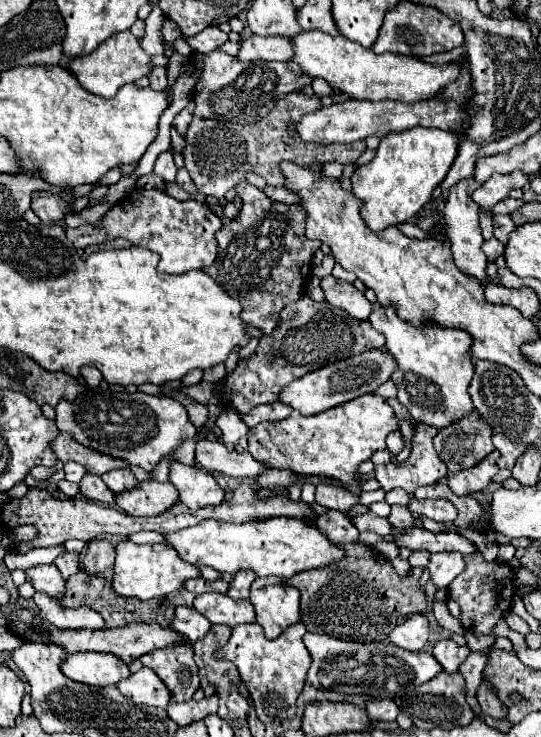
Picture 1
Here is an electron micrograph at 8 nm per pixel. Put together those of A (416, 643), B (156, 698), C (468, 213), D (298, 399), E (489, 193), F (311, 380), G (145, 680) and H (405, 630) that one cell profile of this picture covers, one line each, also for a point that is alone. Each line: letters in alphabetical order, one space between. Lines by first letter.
A H
B G
C
D F
E

